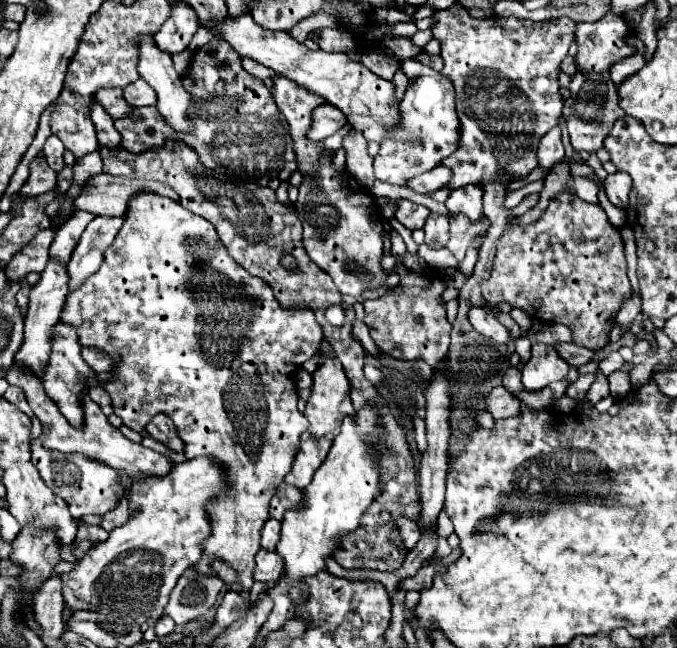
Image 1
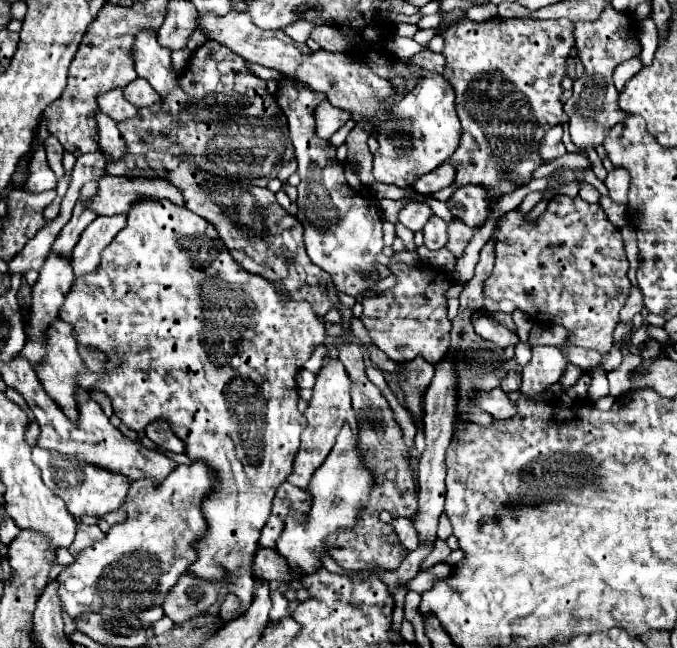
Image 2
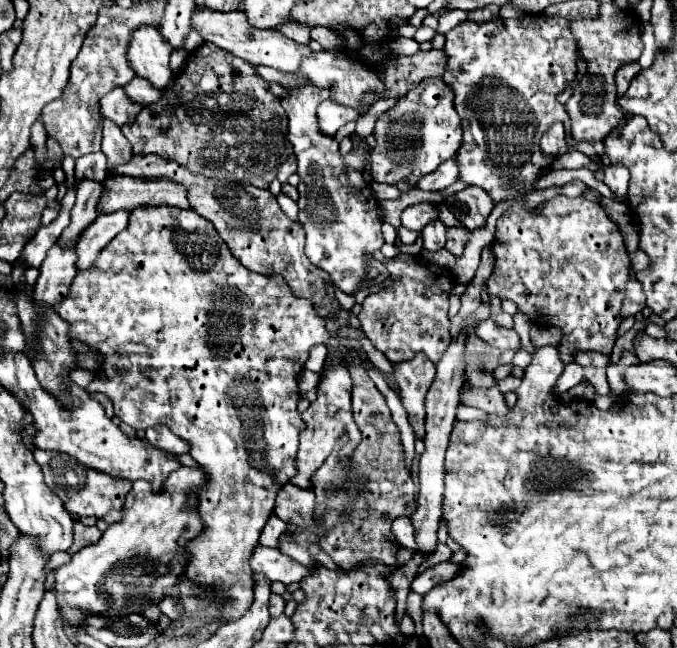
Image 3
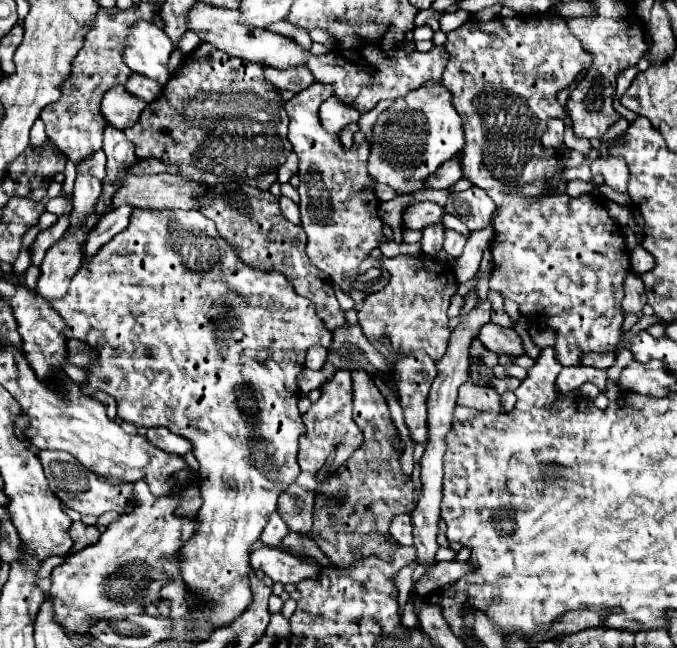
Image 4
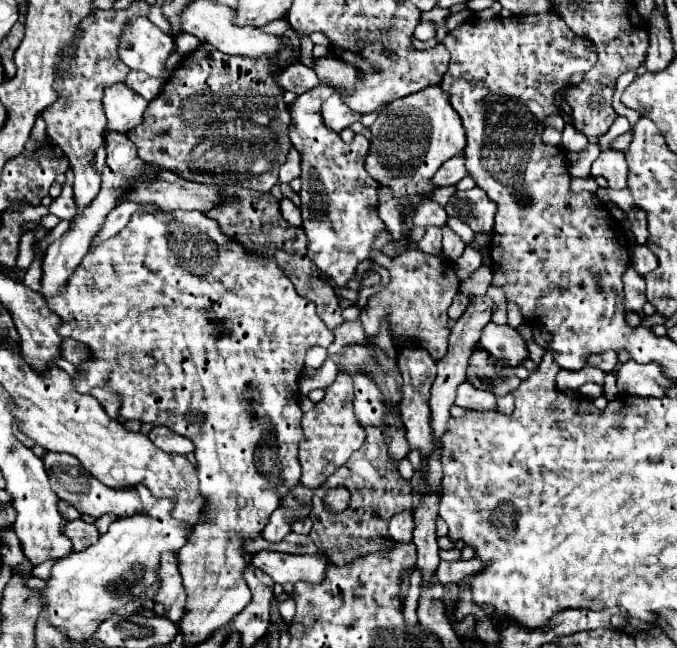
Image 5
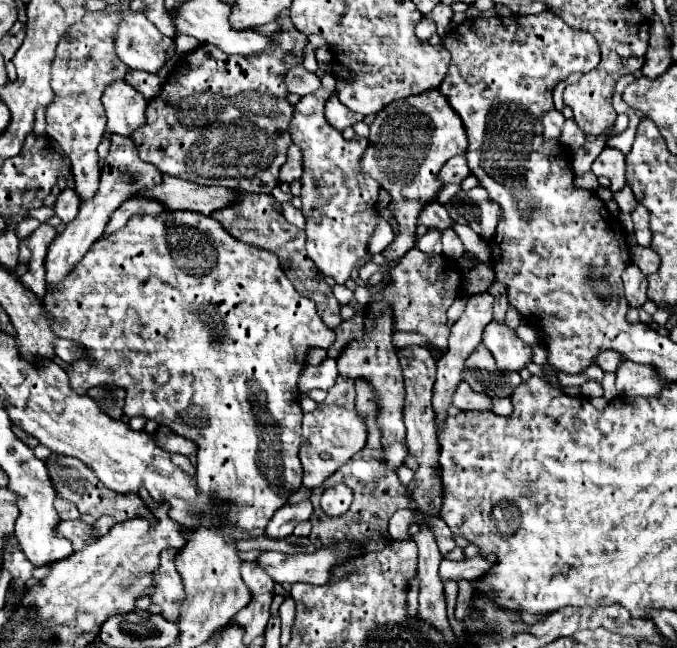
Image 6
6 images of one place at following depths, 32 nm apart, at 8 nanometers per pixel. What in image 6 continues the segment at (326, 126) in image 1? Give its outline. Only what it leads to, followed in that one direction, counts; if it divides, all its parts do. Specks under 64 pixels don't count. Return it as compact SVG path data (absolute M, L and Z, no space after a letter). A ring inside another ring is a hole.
M332 94L326 100L326 104L324 104L324 116L326 116L328 124L332 124L332 128L336 128L340 132L344 128L348 128L348 126L354 126L356 122L360 122L364 118L364 116L352 112L350 108L344 108L344 104L340 104L340 100L338 100L336 94Z

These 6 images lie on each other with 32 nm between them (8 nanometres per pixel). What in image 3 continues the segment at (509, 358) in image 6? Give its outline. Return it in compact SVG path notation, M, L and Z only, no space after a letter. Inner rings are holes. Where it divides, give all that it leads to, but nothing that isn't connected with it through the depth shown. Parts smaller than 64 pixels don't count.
M482 320L480 324L476 324L476 334L498 350L506 350L506 348L516 350L520 346L520 338L514 330L506 330L492 320Z

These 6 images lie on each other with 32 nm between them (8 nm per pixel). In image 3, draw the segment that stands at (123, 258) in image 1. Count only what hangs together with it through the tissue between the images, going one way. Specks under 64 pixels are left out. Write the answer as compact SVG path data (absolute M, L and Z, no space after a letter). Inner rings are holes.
M168 204L160 206L140 206L130 212L128 226L120 236L112 240L100 252L96 264L88 272L78 272L74 278L68 296L56 306L56 312L60 314L62 320L70 324L70 336L76 340L84 342L86 346L96 348L102 356L102 374L108 378L108 384L90 384L86 390L88 392L102 392L106 394L116 410L116 416L132 426L134 430L146 430L148 426L156 424L166 424L176 436L186 440L190 444L190 456L204 466L208 472L208 486L200 494L200 516L204 522L204 532L188 544L188 552L192 552L192 560L188 562L184 576L190 580L196 580L200 584L216 586L216 588L228 588L224 594L226 600L232 600L230 610L222 610L222 622L236 620L240 618L252 604L252 568L250 568L250 556L258 544L260 532L264 524L268 522L276 492L280 490L282 484L286 484L294 474L296 474L296 452L298 452L298 436L304 430L304 420L300 412L296 410L300 392L298 392L298 382L296 376L304 368L304 362L308 360L310 348L316 344L326 344L330 334L324 328L324 318L320 318L312 306L310 300L294 298L288 286L284 284L282 278L268 278L262 274L254 274L246 270L232 254L228 254L226 244L220 240L216 228L202 216L198 216L194 210L180 210Z

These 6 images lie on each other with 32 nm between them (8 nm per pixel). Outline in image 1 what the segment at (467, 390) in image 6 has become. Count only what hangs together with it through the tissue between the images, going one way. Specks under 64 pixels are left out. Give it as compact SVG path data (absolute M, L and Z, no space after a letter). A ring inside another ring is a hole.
M502 385L494 387L486 396L486 410L495 420L520 416L520 398Z

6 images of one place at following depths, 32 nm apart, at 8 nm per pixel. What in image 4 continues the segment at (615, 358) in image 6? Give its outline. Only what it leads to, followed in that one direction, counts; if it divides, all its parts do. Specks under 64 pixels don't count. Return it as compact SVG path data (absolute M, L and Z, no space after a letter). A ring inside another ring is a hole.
M588 352L588 356L582 356L580 362L584 366L594 366L594 368L610 368L614 364L614 352L610 354L594 354L594 352Z

